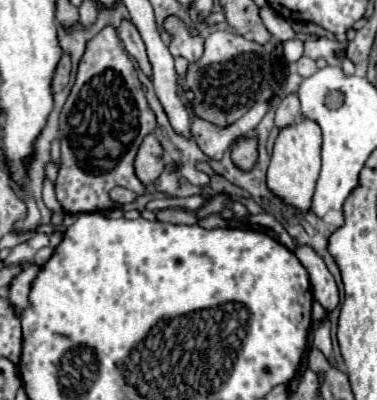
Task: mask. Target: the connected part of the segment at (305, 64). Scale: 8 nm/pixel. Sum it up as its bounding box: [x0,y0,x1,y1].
[296,56,316,76]

